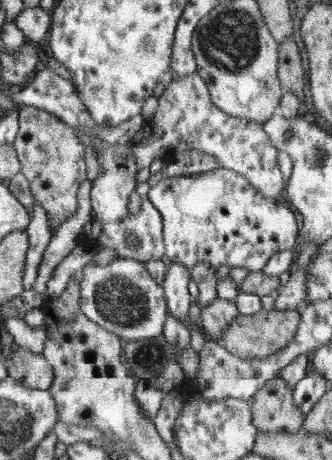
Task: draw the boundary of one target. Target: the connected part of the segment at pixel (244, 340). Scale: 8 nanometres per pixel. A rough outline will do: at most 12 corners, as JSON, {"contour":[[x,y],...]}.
{"contour":[[293,310],[239,314],[220,343],[264,359],[295,336]]}

